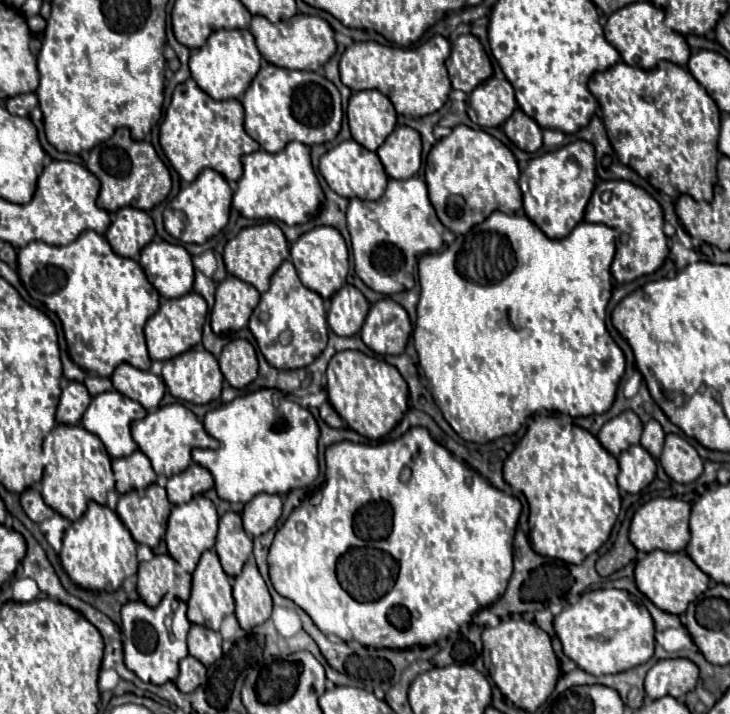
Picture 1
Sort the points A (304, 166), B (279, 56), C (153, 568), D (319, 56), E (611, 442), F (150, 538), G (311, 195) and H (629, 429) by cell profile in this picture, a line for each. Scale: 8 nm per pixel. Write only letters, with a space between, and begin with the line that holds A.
A G
B D
C
E H
F

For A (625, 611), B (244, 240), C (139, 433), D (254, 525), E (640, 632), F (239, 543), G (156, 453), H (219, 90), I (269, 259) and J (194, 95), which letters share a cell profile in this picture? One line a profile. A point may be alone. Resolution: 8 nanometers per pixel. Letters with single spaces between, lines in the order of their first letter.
A E
B I
C G
D
F
H
J

